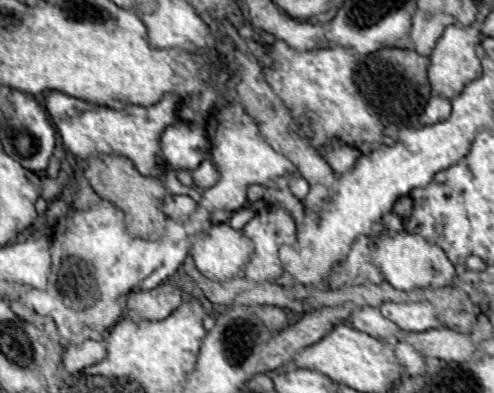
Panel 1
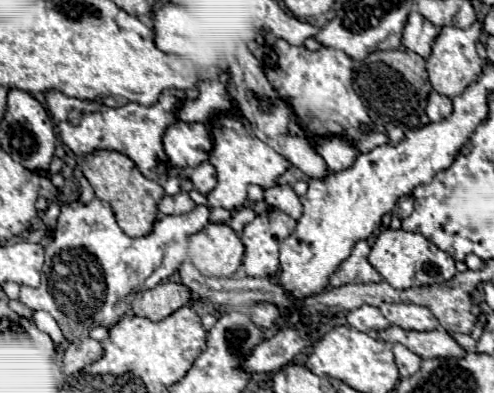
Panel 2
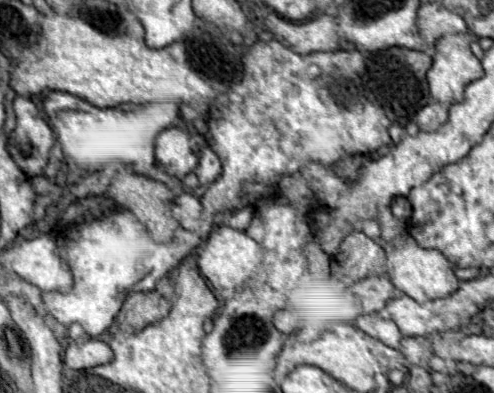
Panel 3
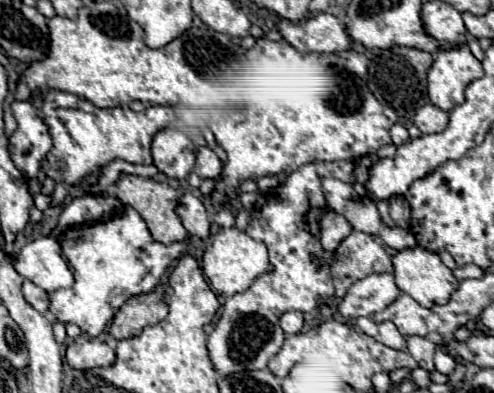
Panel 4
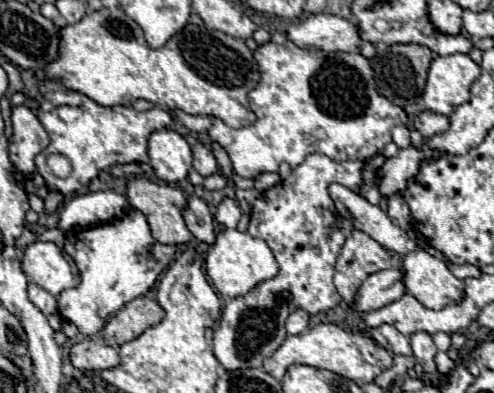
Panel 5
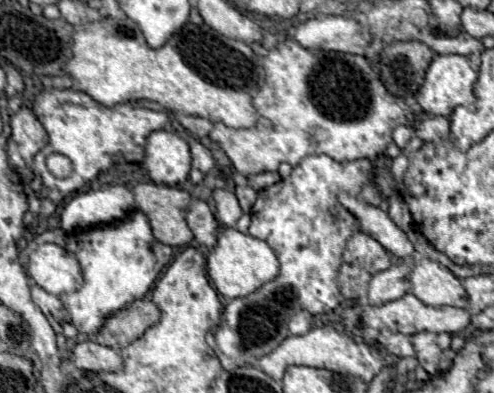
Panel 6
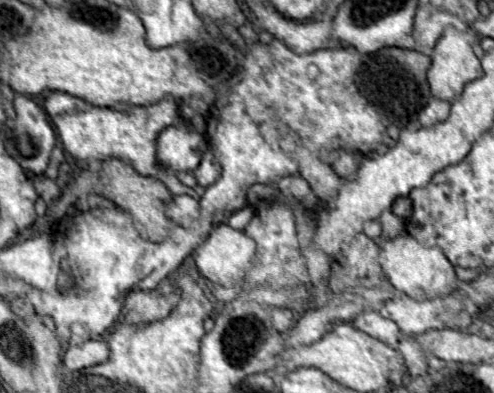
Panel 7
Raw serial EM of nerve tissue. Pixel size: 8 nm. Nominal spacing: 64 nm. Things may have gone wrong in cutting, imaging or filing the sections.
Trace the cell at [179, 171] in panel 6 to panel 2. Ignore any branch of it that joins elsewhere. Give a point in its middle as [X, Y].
[188, 145]

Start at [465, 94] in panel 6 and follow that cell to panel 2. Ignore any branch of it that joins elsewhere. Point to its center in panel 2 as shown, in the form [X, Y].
[454, 64]

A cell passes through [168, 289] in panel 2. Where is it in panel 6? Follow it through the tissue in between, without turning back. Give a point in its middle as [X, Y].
[121, 330]

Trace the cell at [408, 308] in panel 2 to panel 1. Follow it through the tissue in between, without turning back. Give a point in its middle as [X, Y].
[415, 317]

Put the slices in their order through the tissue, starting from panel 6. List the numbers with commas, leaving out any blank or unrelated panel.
6, 5, 4, 3, 7, 1, 2

